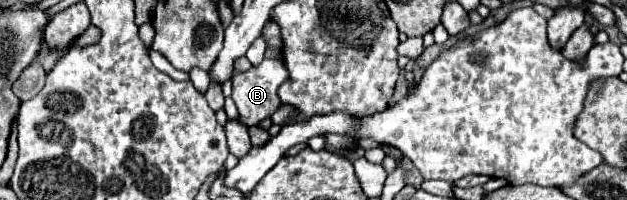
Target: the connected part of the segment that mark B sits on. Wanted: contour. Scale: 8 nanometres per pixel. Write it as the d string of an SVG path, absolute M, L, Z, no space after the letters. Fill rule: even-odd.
M270 19L264 29L262 29L262 39L266 41L266 55L264 55L264 61L256 67L250 67L246 73L236 73L232 77L232 99L238 107L238 113L240 113L240 119L246 123L246 125L258 125L262 119L266 117L272 117L272 113L278 109L280 105L280 99L278 99L278 89L282 83L290 81L290 75L288 75L288 69L284 65L284 45L282 45L282 31L280 31L280 25Z

